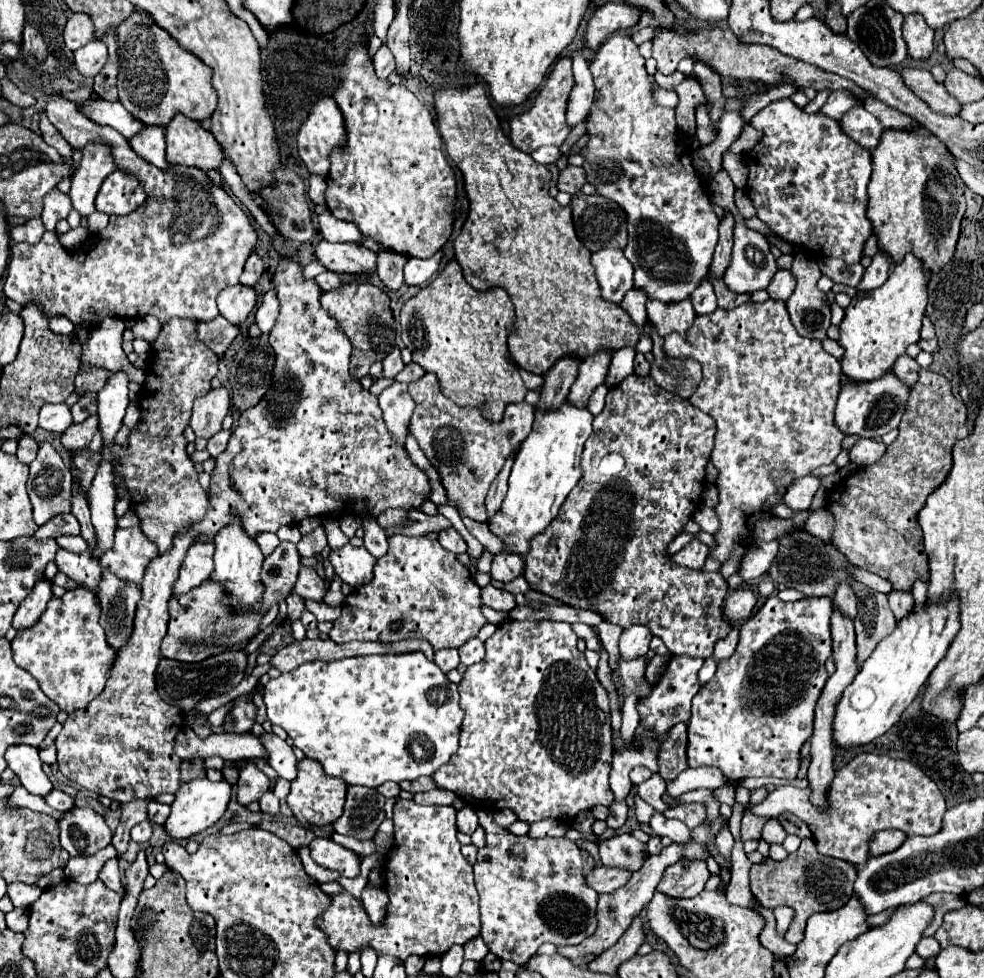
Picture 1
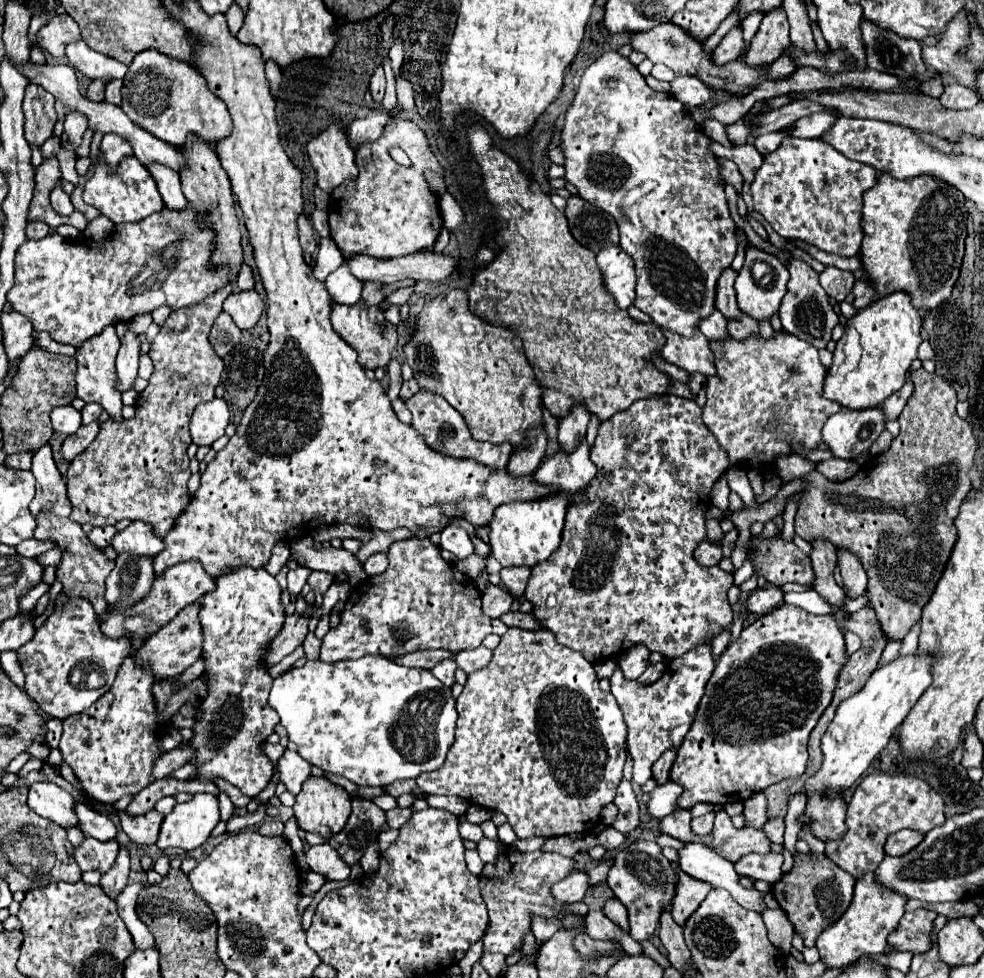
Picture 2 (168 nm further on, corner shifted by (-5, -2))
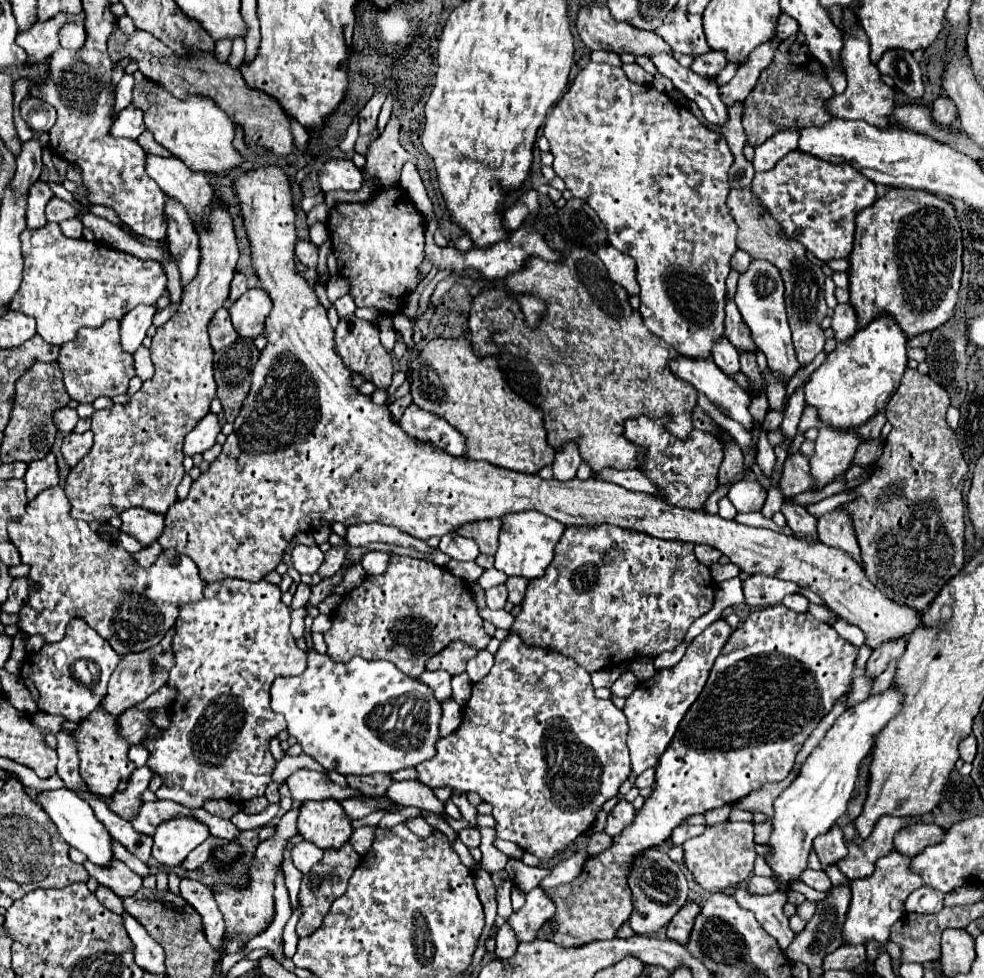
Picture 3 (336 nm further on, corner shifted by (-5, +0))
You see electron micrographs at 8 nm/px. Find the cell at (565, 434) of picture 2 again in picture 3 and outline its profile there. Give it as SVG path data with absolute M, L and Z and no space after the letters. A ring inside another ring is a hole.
M575 443L565 445L563 451L559 451L555 455L555 463L553 463L553 479L557 481L569 481L575 477L577 469L581 465L581 455L577 451Z

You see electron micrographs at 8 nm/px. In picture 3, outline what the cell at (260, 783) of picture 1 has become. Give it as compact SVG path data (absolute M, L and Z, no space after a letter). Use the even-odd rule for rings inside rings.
M225 579L219 585L209 583L205 587L205 597L201 601L181 605L179 617L175 621L175 635L171 639L175 667L169 671L169 681L167 681L167 687L173 687L177 691L177 697L171 705L171 725L167 729L163 729L159 737L145 737L145 741L143 741L145 749L149 751L149 759L147 759L149 769L153 769L153 773L163 779L163 785L157 791L157 799L171 799L171 801L185 805L189 809L197 809L197 807L203 807L203 803L209 799L225 799L225 801L233 801L233 803L243 803L253 797L261 797L265 793L267 785L271 783L271 773L277 765L277 761L273 759L273 755L269 751L269 741L285 729L285 717L281 717L281 713L275 713L269 705L271 683L277 677L301 675L307 669L307 653L297 647L297 643L289 631L289 625L291 625L291 613L289 613L289 607L281 601L279 587L267 583L265 579L257 581L257 583L243 581L243 579Z

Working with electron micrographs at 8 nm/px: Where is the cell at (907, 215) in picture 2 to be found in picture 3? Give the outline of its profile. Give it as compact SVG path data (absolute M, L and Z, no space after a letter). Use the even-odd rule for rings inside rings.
M891 189L873 207L857 215L855 245L849 255L849 293L859 329L879 313L889 313L905 335L917 337L943 325L959 299L961 253L947 253L959 245L961 227L949 201L927 191Z

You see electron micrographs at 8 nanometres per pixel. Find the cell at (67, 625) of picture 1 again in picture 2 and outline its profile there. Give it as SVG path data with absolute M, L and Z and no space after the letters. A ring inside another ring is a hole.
M57 595L53 613L37 629L37 635L29 643L25 643L21 651L17 651L17 657L25 673L25 691L41 705L41 711L45 715L65 719L73 713L89 709L103 693L109 691L127 651L129 651L129 639L103 637L97 613L93 611L89 599L65 599L65 595Z

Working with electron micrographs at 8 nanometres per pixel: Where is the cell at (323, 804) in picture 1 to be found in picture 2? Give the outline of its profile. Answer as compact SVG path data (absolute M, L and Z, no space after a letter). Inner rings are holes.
M309 777L305 781L305 787L301 789L301 793L295 797L293 811L295 811L297 823L303 831L319 833L329 839L331 835L339 833L345 827L347 817L351 813L351 795L341 785L329 781L327 777Z

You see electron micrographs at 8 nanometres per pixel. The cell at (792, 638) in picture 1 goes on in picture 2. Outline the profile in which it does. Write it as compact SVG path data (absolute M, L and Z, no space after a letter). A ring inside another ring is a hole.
M783 603L777 609L773 609L771 613L759 617L749 627L745 627L741 631L739 639L729 643L727 651L719 657L719 661L715 665L715 671L713 671L713 675L711 675L711 679L709 679L709 683L705 687L705 695L703 695L703 699L699 703L695 721L693 721L691 729L689 729L689 733L685 735L681 747L677 749L677 759L675 759L673 769L671 769L671 779L677 781L679 785L683 785L683 789L685 789L683 795L679 797L679 807L681 809L689 809L695 803L727 805L727 803L735 803L735 801L745 801L747 797L763 791L765 787L769 787L773 783L779 783L783 779L801 775L801 771L805 771L805 767L807 767L807 757L809 757L809 753L807 753L809 733L813 731L813 727L817 725L819 717L823 715L823 711L831 703L835 681L837 681L837 675L839 675L839 671L841 671L845 661L847 661L847 657L845 657L845 639L843 639L843 633L839 629L839 625L835 623L835 619L831 615L813 615L813 613L807 613L801 607Z

